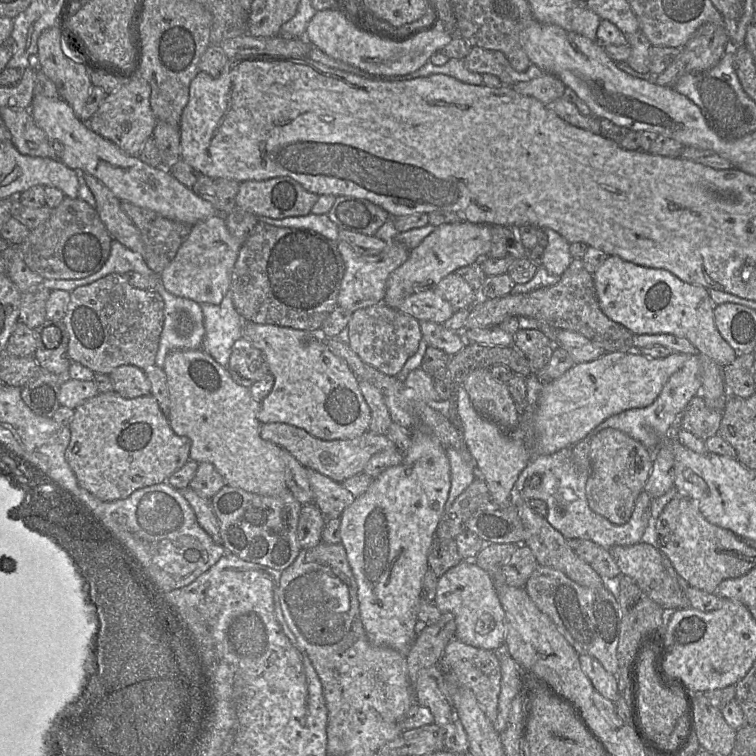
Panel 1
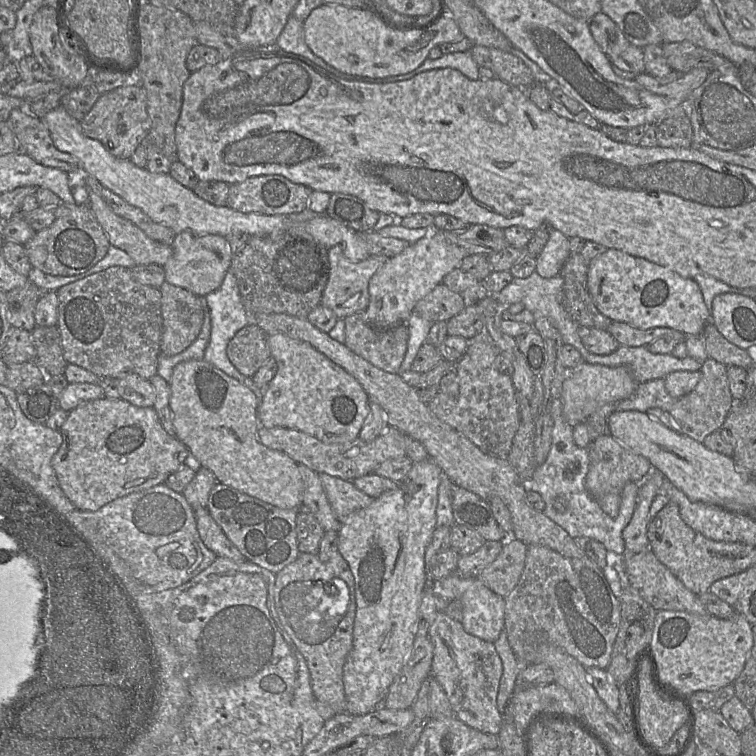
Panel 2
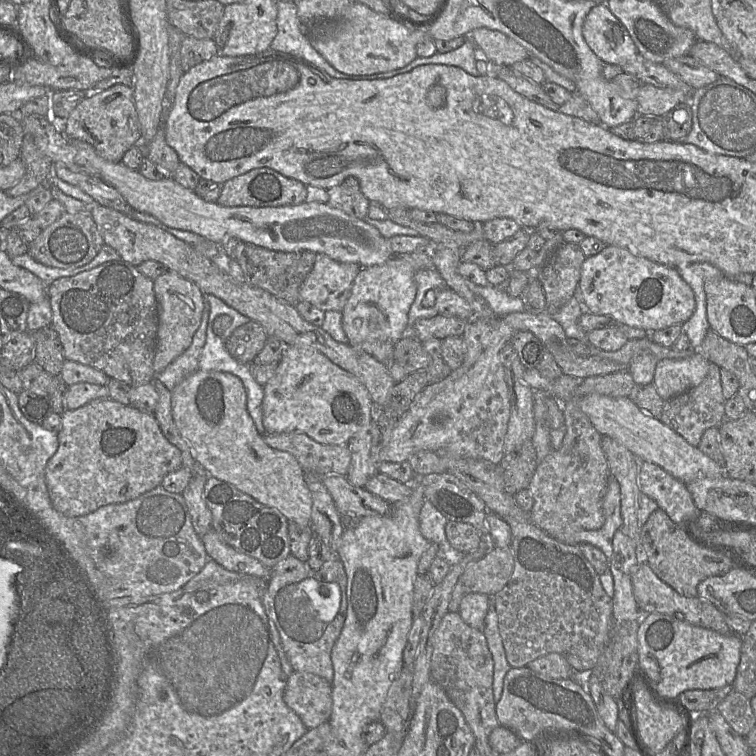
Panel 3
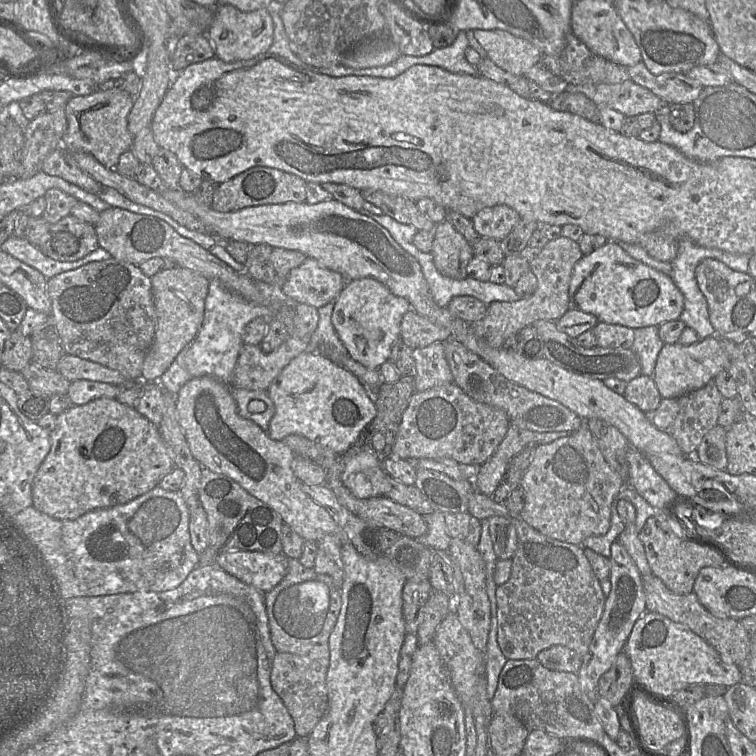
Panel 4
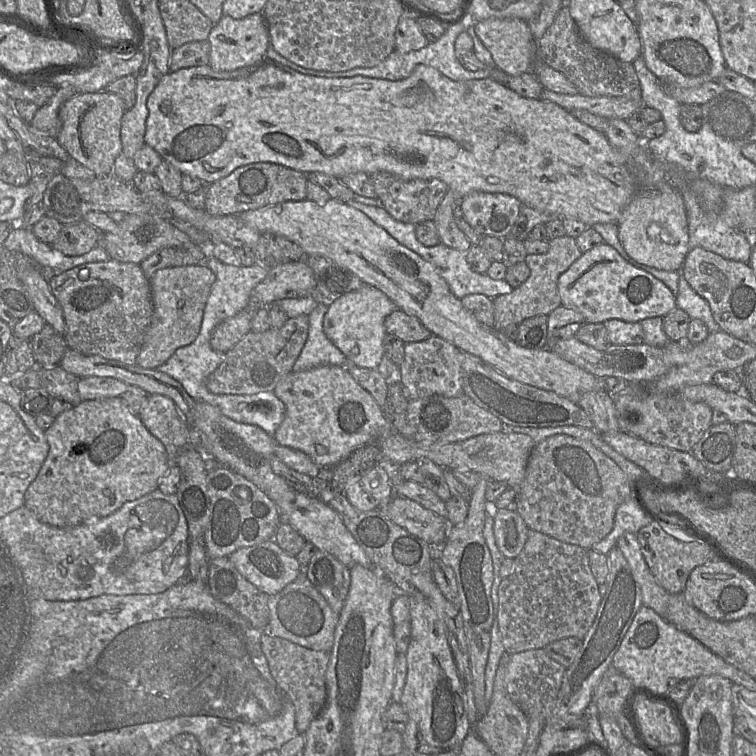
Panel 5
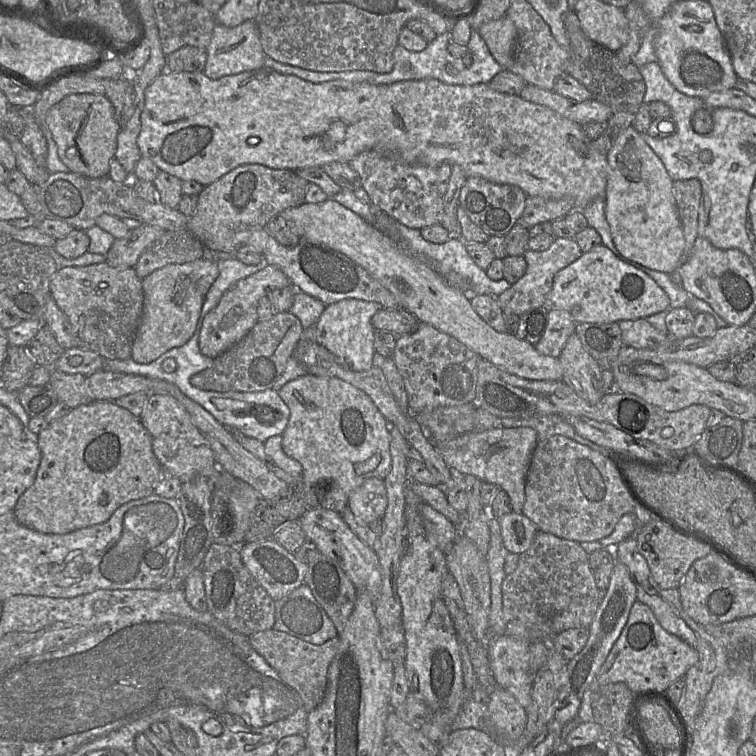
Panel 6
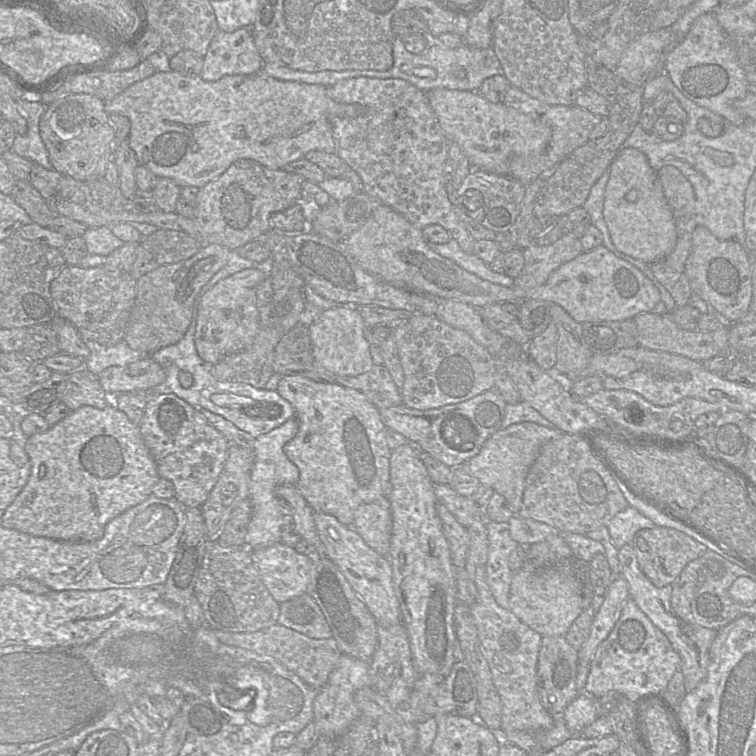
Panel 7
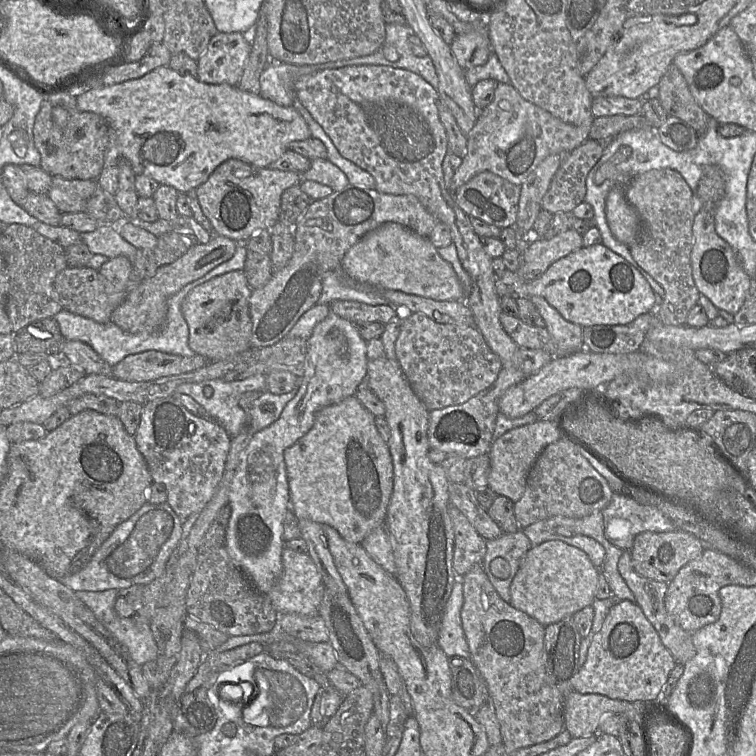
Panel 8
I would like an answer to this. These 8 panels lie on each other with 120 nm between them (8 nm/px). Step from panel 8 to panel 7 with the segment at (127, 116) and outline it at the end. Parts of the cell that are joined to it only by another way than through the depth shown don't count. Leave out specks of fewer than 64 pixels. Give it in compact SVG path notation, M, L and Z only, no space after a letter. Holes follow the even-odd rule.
M173 70L156 71L144 80L133 83L113 99L104 101L104 108L108 115L121 114L129 119L130 131L128 141L131 149L135 152L138 165L144 166L158 178L171 179L181 188L189 186L202 188L224 173L233 162L240 159L254 160L268 169L279 170L291 162L304 158L310 151L323 151L336 154L336 145L331 126L332 119L337 117L355 117L361 113L361 107L358 105L339 103L331 99L327 95L327 88L325 86L295 81L281 81L266 75L262 71L251 75L224 76L214 82L205 81L200 75L183 75Z

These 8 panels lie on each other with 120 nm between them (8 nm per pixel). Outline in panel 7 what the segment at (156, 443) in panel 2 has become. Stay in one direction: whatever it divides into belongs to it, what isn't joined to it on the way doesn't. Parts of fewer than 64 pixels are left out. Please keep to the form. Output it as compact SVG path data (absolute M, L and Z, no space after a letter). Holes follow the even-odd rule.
M113 398L104 409L82 406L47 431L28 437L25 452L30 461L28 481L6 508L1 522L7 529L33 536L71 542L96 541L103 536L108 522L146 500L160 479L139 425L131 423L126 414L114 406Z

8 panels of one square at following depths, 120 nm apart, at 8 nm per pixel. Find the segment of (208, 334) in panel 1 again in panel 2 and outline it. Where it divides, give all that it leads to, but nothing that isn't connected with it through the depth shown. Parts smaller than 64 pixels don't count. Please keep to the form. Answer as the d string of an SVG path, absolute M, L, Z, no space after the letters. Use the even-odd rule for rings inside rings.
M228 270L221 286L204 297L210 310L211 332L209 343L204 352L203 360L251 389L256 396L259 406L262 401L263 390L254 384L252 378L242 375L230 362L226 353L227 345L236 332L252 323L252 316L244 307L234 274Z

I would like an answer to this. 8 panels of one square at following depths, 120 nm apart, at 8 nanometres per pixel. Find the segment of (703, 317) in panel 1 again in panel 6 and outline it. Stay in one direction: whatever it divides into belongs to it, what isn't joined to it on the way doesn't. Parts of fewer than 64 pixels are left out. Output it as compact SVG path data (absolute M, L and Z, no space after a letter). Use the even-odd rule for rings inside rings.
M600 244L556 273L548 306L569 312L579 323L618 323L647 318L670 308L665 291L645 272L620 260Z

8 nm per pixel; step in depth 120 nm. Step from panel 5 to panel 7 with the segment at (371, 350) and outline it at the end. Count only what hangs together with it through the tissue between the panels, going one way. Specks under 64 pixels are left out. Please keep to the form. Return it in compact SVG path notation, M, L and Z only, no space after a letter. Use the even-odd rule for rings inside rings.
M356 307L326 309L309 326L315 363L340 376L354 377L369 371L372 366L370 344L363 335L365 324Z

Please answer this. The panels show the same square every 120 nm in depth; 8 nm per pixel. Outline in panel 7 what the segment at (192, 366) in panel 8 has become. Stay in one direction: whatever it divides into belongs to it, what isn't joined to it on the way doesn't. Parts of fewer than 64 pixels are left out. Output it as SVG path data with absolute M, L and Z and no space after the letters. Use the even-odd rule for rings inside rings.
M150 355L124 366L104 369L98 380L109 396L162 390L166 378L164 369Z

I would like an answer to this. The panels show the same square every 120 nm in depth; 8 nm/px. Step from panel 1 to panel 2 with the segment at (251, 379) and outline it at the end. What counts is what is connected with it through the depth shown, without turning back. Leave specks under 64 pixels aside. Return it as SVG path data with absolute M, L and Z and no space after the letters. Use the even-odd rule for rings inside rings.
M254 322L241 328L229 341L226 353L244 376L252 378L271 357L266 333Z

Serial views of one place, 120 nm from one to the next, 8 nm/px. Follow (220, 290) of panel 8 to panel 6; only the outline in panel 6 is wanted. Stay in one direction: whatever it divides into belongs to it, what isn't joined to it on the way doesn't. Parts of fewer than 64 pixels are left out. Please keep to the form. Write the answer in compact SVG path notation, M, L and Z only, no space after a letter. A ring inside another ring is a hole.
M262 265L256 273L239 280L226 291L215 308L203 318L199 333L199 349L202 355L215 359L241 341L258 322L258 302L267 292L285 288L291 284L289 278L277 267Z

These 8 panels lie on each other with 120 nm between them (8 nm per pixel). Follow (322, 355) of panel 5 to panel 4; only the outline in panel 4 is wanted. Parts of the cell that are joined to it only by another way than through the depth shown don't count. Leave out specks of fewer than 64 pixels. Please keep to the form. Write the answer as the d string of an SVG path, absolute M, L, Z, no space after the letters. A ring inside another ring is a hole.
M334 302L317 309L319 320L311 335L307 352L316 352L322 348L335 348L337 352L348 355L331 322Z

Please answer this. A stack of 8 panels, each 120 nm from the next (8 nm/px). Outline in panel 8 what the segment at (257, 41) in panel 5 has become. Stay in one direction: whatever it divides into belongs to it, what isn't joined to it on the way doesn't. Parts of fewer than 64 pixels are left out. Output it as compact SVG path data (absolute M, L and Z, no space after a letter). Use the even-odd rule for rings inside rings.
M217 32L197 60L197 79L237 86L249 54L249 35Z

